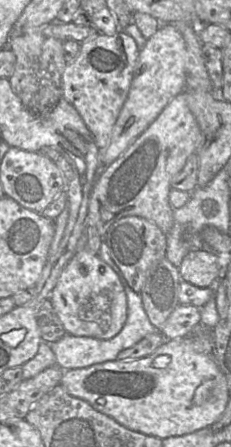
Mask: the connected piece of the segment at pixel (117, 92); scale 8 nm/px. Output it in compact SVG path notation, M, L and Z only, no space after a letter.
M118 31L113 35L99 32L80 43L77 57L72 63L68 63L63 71L63 98L77 110L100 151L104 150L110 142L114 125L129 93L139 52L135 40L124 31Z

